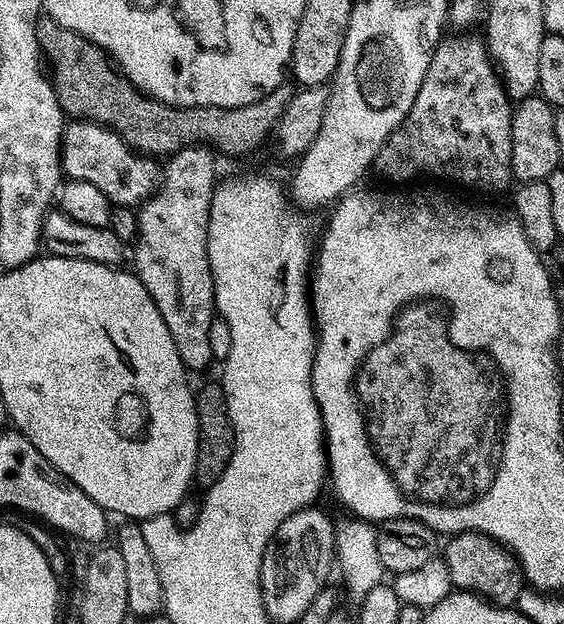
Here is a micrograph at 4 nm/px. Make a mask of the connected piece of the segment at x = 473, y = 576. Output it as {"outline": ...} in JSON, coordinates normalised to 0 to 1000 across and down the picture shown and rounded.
{"outline":[[[824,851],[798,861],[793,880],[784,880],[782,894],[796,913],[796,926],[809,944],[840,949],[844,955],[887,971],[906,971],[929,954],[931,925],[911,888],[883,865],[855,859],[851,853]]]}

